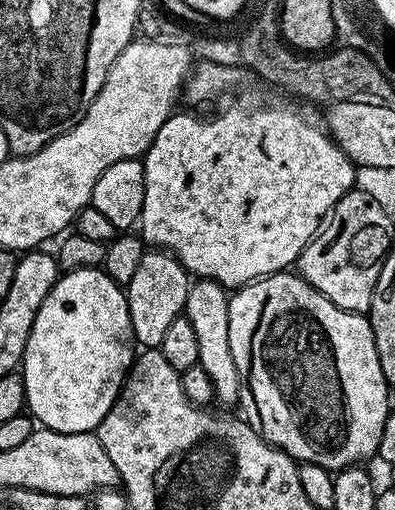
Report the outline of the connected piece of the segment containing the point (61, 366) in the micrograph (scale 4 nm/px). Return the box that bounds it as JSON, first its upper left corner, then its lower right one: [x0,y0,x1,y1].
[23,268,134,432]

